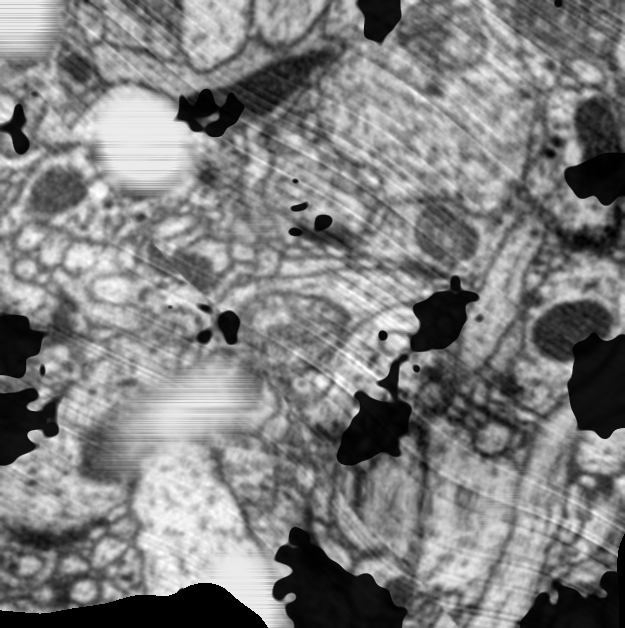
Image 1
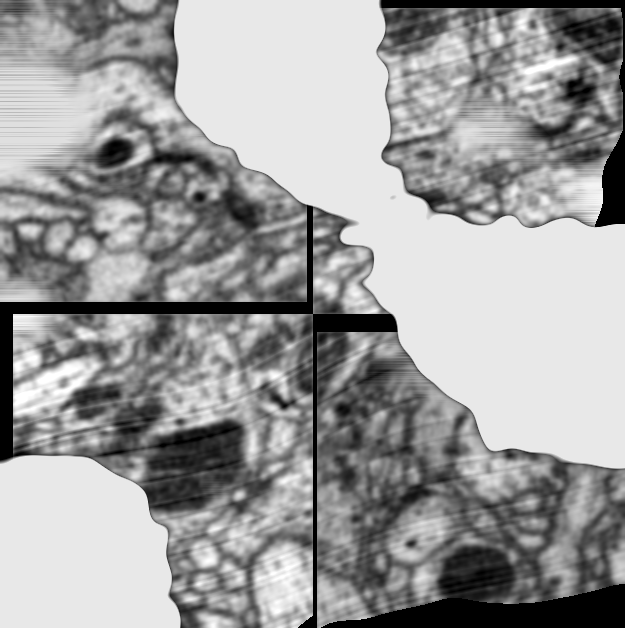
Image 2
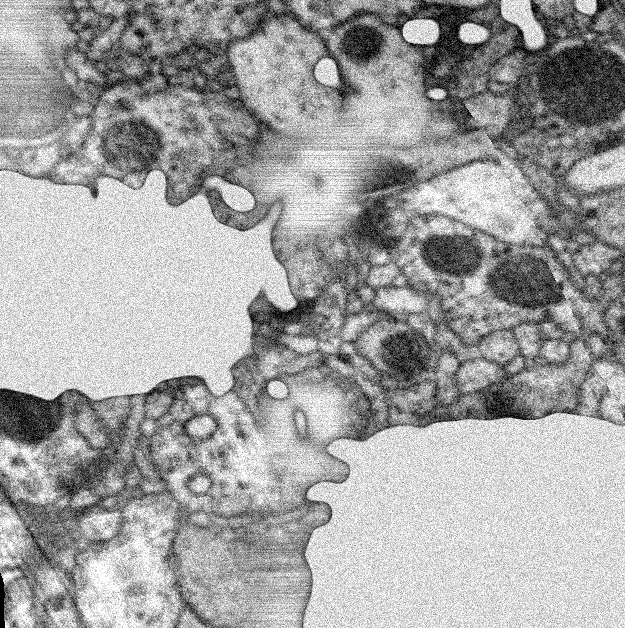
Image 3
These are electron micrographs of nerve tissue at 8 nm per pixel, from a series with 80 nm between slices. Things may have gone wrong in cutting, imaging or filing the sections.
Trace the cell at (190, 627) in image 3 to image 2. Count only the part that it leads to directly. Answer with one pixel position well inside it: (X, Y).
(469, 575)

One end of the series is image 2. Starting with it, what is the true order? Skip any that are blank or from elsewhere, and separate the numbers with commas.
2, 1, 3

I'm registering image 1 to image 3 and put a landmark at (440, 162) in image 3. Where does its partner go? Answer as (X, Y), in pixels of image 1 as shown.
(165, 89)

